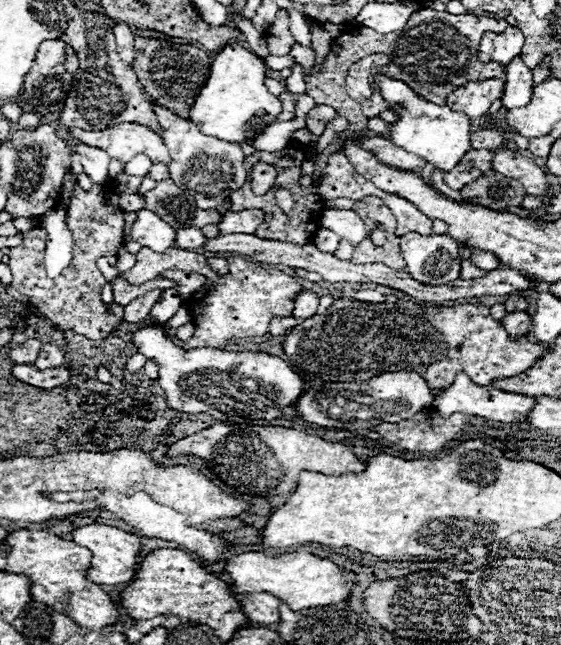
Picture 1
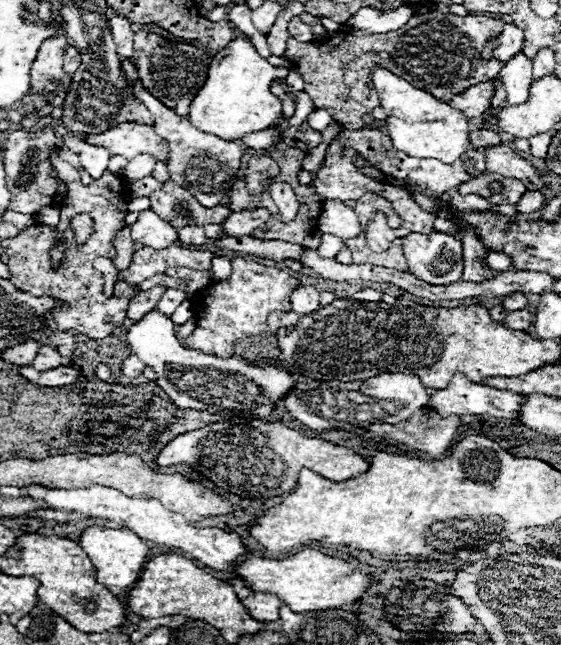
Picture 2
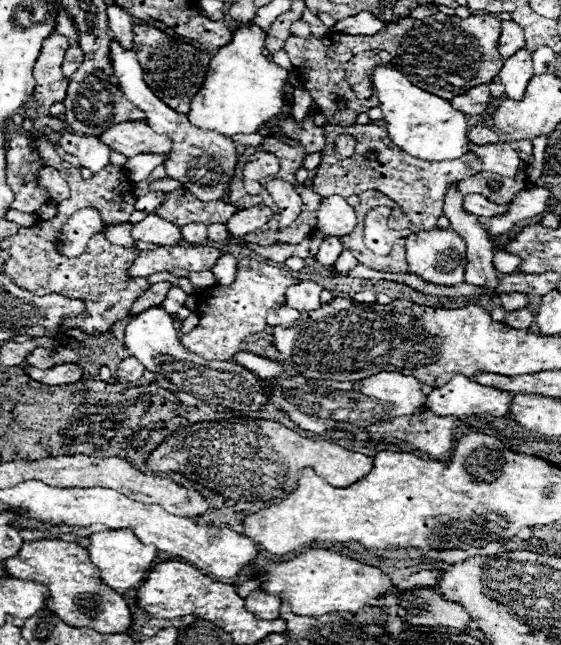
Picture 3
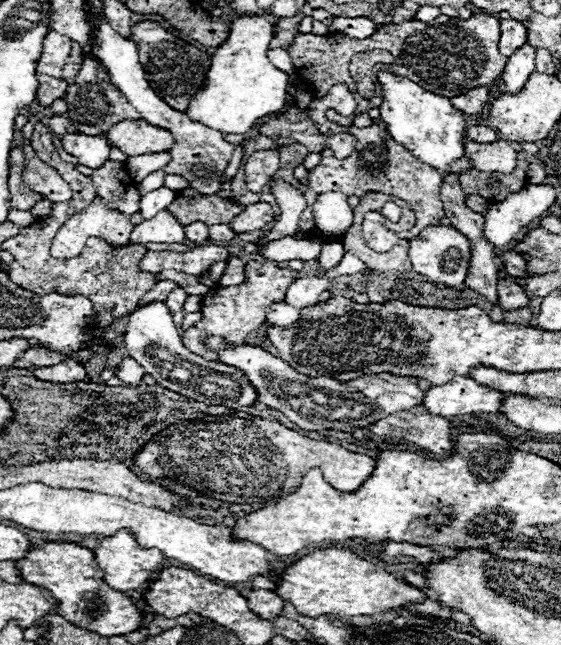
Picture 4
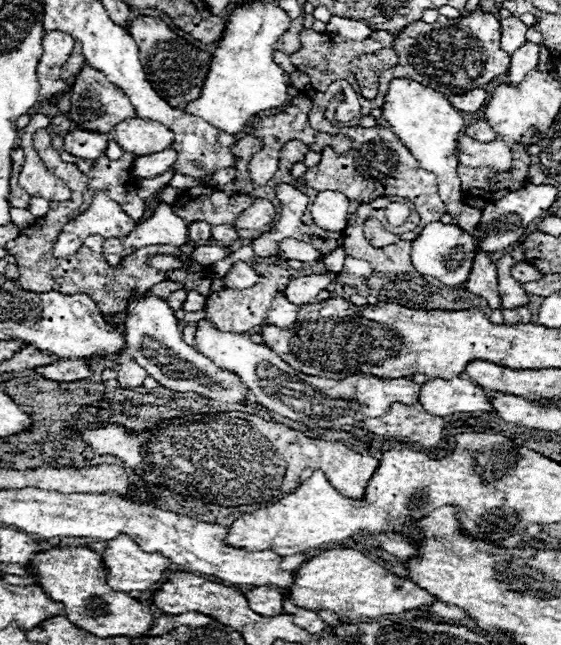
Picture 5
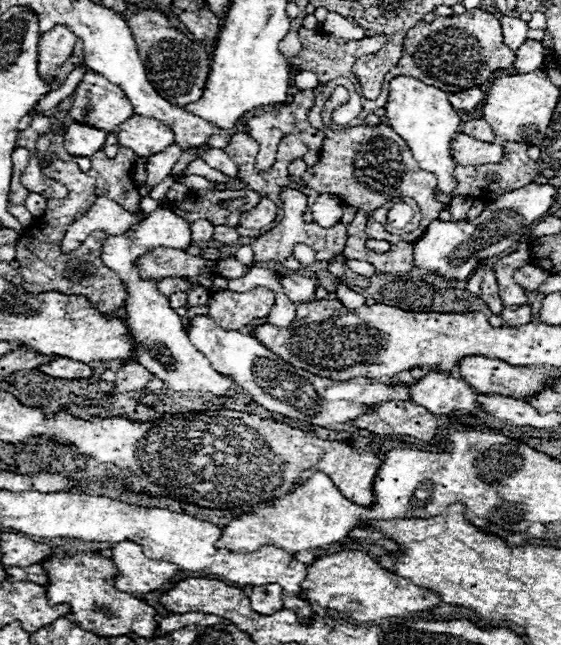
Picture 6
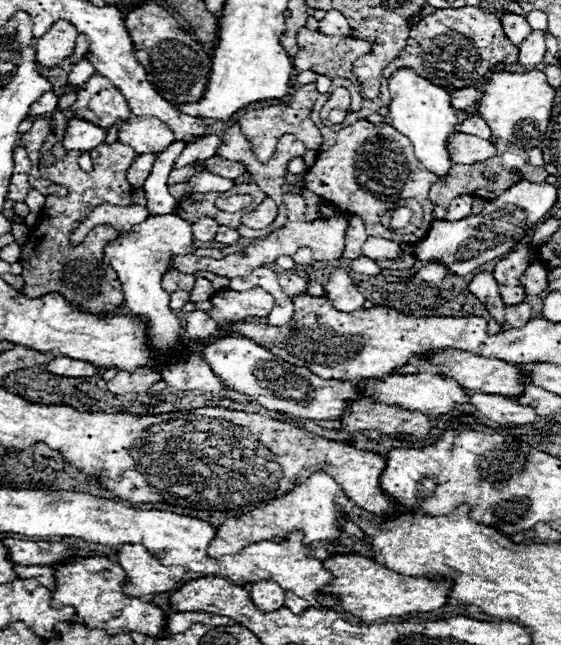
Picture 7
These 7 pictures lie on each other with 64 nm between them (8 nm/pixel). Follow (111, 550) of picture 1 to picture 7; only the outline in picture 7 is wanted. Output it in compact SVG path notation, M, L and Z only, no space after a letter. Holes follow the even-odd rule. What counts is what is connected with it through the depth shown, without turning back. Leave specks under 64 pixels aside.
M124 544L116 552L118 564L126 572L124 592L136 598L158 594L158 592L172 592L178 588L182 574L186 572L180 566L164 566L148 556L144 546Z

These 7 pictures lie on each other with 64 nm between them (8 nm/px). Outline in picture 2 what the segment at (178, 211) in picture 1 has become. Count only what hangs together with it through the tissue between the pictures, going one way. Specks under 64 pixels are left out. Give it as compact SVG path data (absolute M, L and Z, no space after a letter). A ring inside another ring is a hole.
M172 180L162 182L162 186L150 196L150 210L154 210L172 226L206 226L206 224L222 224L230 210L224 206L204 208L196 202L196 198L182 186Z

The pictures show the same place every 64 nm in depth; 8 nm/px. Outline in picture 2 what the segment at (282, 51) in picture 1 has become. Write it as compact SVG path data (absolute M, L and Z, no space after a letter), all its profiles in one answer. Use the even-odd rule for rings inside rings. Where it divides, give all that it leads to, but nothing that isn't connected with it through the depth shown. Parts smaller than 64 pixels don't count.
M290 2L290 6L280 11L270 32L266 34L270 52L272 52L274 56L284 56L284 52L286 52L286 42L288 42L288 38L290 38L288 24L294 16L298 16L298 14L302 14L304 11L305 10L302 10L302 4L298 4L298 2Z

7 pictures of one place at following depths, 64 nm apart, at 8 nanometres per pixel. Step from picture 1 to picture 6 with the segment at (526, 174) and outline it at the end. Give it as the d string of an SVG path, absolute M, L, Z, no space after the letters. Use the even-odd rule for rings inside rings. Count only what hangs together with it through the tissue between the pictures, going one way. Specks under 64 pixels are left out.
M456 134L452 142L452 156L456 158L456 164L482 166L482 164L500 164L506 152L504 146L498 142L476 142L476 138Z

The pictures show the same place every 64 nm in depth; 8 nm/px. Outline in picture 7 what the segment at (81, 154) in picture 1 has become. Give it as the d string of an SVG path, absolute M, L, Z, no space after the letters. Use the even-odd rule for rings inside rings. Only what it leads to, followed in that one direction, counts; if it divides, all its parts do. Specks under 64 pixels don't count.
M72 118L66 126L62 144L66 150L90 152L98 144L102 144L104 138L106 138L106 130L100 130L98 126L92 126L90 122L80 122L78 118Z

